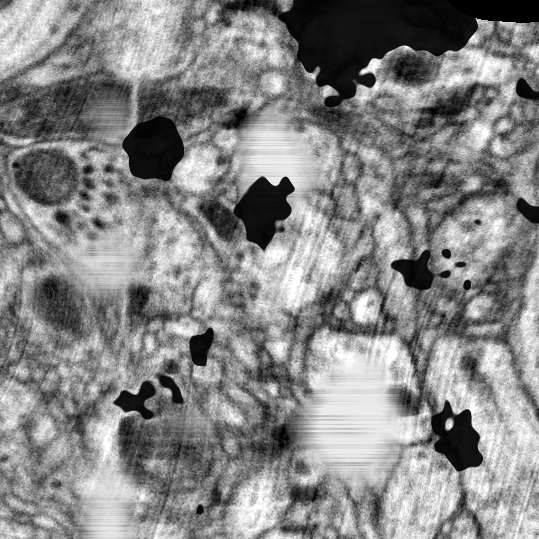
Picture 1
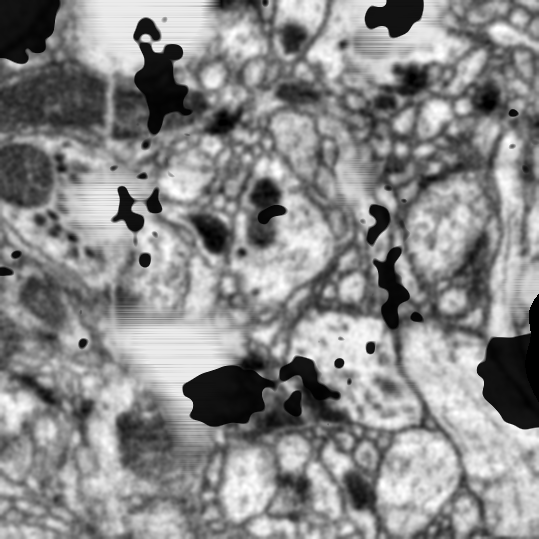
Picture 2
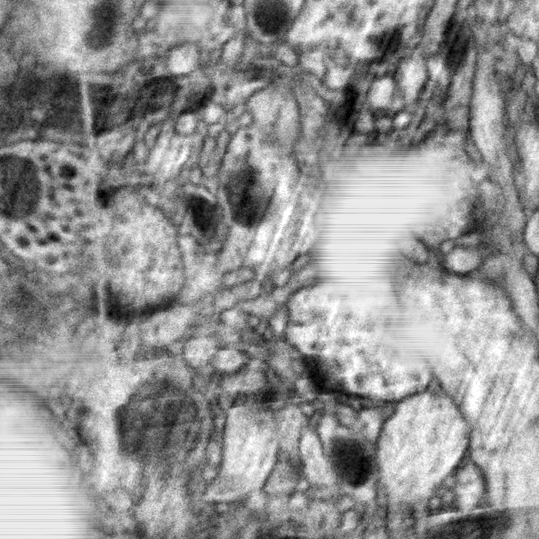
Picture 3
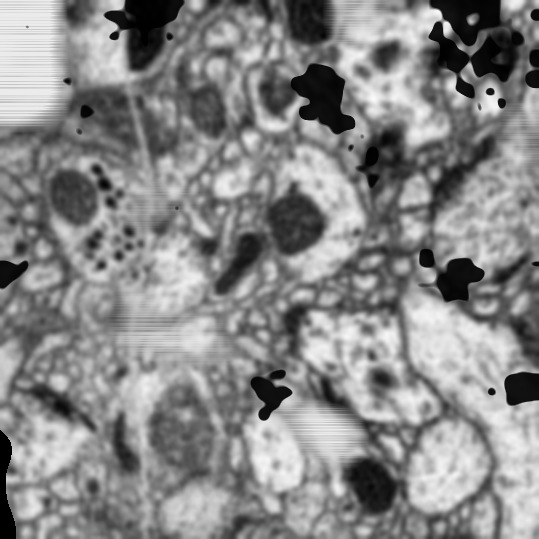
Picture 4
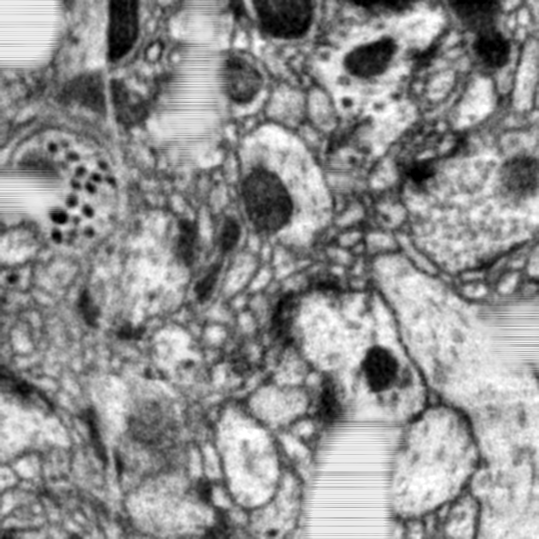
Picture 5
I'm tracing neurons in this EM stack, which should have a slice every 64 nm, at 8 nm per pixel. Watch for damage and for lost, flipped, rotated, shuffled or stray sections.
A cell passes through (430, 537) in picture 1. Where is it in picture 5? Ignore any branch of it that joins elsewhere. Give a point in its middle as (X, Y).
(437, 457)

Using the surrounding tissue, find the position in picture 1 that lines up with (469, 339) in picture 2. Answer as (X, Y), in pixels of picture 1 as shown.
(492, 344)

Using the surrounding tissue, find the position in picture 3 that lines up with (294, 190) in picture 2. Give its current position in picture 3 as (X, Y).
(274, 168)

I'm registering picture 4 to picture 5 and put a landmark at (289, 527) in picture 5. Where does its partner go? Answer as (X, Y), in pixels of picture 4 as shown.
(322, 508)

